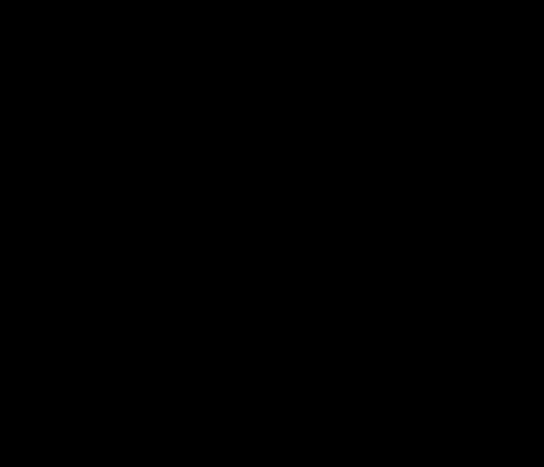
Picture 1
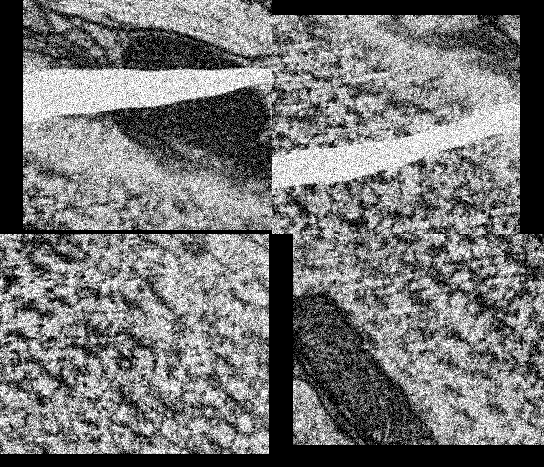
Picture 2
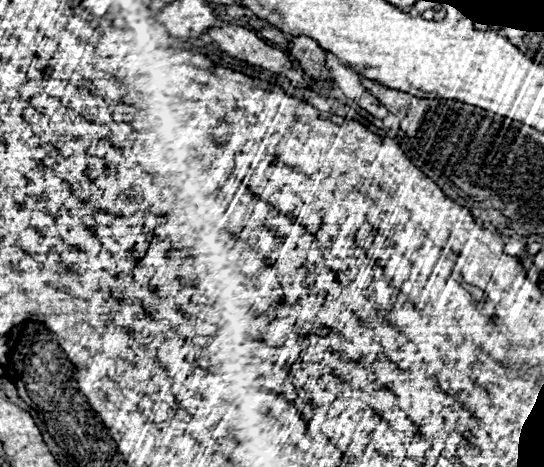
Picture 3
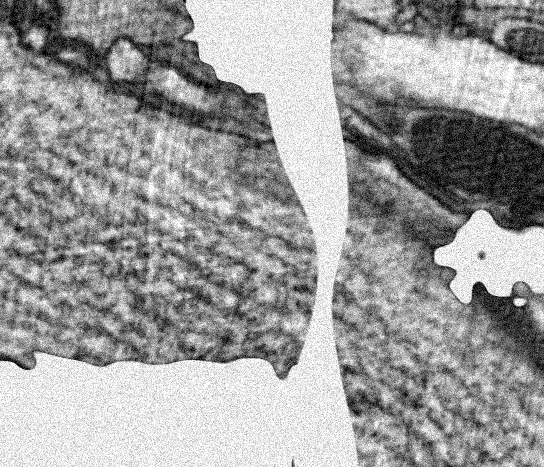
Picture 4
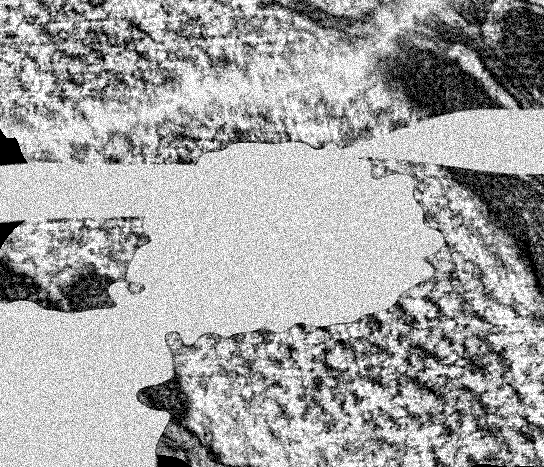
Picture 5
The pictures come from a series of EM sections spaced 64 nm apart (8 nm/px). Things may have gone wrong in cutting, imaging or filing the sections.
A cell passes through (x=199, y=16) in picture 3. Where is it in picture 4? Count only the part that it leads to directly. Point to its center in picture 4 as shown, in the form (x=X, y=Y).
(x=124, y=62)

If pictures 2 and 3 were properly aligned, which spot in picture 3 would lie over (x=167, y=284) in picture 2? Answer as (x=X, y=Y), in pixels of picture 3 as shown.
(x=450, y=331)

